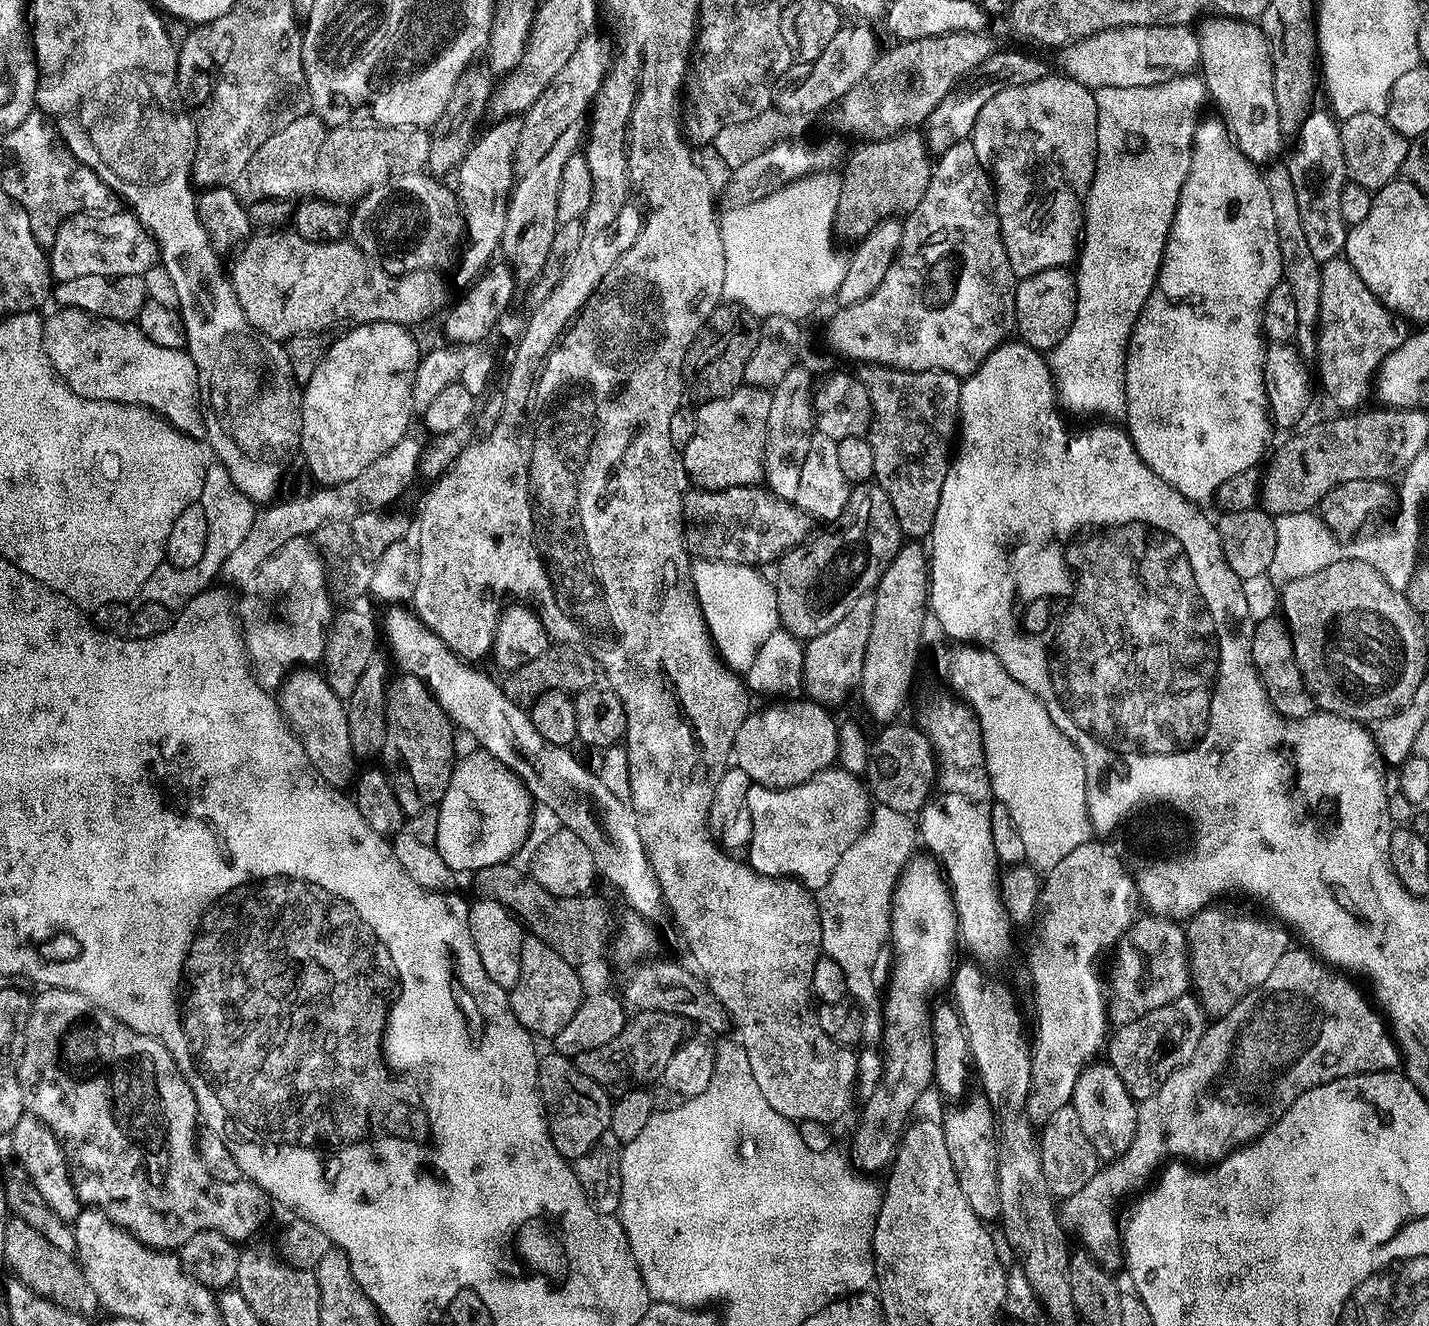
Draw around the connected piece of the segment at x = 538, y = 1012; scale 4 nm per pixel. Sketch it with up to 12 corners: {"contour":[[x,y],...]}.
{"contour":[[528,934],[514,1018],[555,1038],[586,987],[577,965]]}

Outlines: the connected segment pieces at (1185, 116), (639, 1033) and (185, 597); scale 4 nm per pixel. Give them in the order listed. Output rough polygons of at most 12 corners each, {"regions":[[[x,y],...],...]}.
{"regions":[[[1197,75],[1095,89],[1072,408],[1126,413],[1124,363],[1192,170]],[[636,1012],[618,1038],[574,1059],[609,1093],[652,1086],[685,1020]],[[214,460],[198,501],[206,543],[194,566],[165,560],[136,604],[180,611],[211,587],[258,512]]]}

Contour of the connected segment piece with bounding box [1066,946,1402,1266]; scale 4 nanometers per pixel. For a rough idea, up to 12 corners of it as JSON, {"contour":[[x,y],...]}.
{"contour":[[1289,947],[1067,1197],[1101,1264],[1116,1195],[1222,1160],[1306,1090],[1401,1067],[1343,971]]}

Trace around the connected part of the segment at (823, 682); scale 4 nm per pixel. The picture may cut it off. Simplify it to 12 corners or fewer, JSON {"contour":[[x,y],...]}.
{"contour":[[875,595],[804,644],[803,691],[832,706],[860,682]]}

